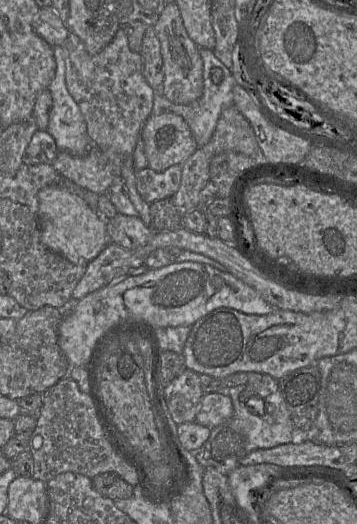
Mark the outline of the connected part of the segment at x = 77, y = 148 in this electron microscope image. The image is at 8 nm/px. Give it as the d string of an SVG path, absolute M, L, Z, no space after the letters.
M62 46L53 47L56 72L49 90L53 106L47 131L54 138L59 151L75 156L85 156L94 146L87 133L85 118L79 105L66 86L66 64Z

